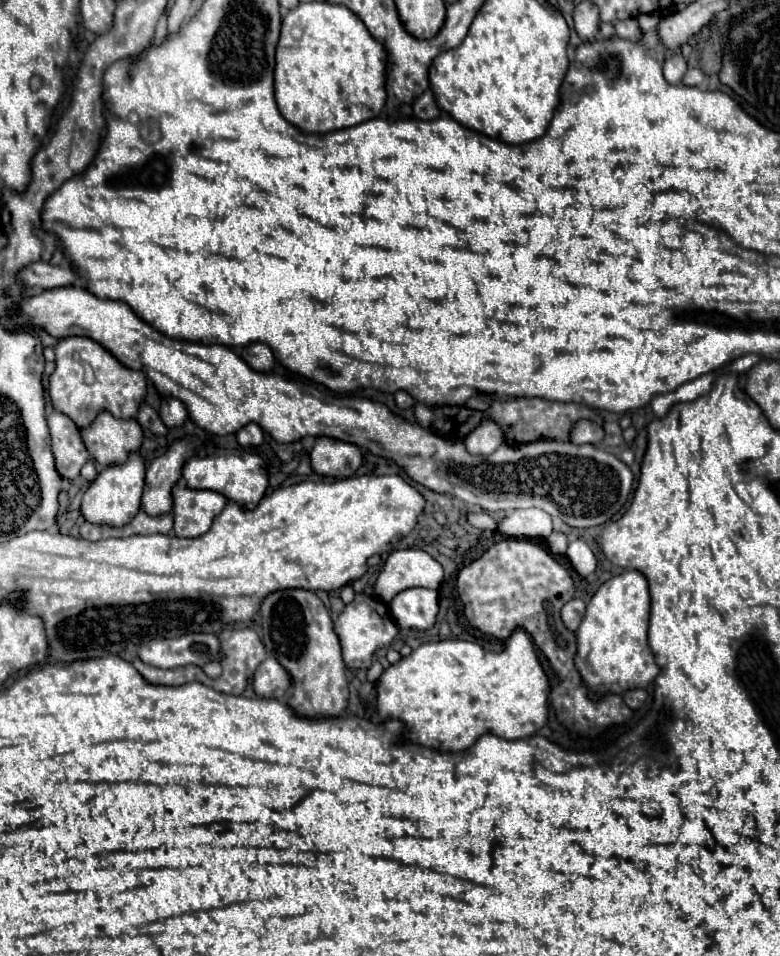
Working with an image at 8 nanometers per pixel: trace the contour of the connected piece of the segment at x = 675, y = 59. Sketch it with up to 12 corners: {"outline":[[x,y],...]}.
{"outline":[[672,53],[664,61],[664,77],[672,85],[680,85],[686,59]]}

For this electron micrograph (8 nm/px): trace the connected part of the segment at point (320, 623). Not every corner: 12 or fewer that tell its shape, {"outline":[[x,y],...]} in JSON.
{"outline":[[306,589],[260,603],[266,651],[292,675],[288,705],[338,717],[346,667]]}

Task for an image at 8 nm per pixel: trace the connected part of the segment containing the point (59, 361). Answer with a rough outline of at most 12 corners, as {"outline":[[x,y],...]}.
{"outline":[[68,337],[50,375],[54,409],[86,427],[132,419],[146,375],[100,343]]}

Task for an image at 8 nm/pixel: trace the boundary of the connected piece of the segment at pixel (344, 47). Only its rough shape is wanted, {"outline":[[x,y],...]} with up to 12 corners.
{"outline":[[344,5],[282,19],[276,101],[306,133],[386,103],[384,47]]}

